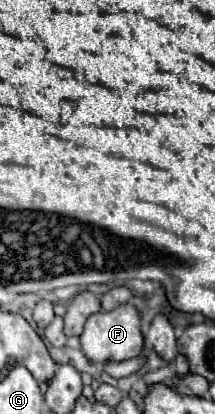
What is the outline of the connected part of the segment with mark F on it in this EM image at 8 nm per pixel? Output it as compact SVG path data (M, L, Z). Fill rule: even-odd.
M123 303L111 311L99 311L91 315L81 333L81 349L93 363L105 361L125 361L141 355L143 351L143 321L137 307Z

